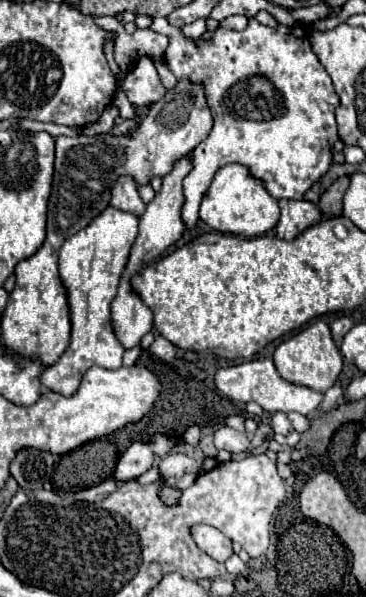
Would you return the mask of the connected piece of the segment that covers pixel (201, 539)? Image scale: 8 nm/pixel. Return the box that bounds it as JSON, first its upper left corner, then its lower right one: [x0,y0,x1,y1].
[193,525,233,563]

